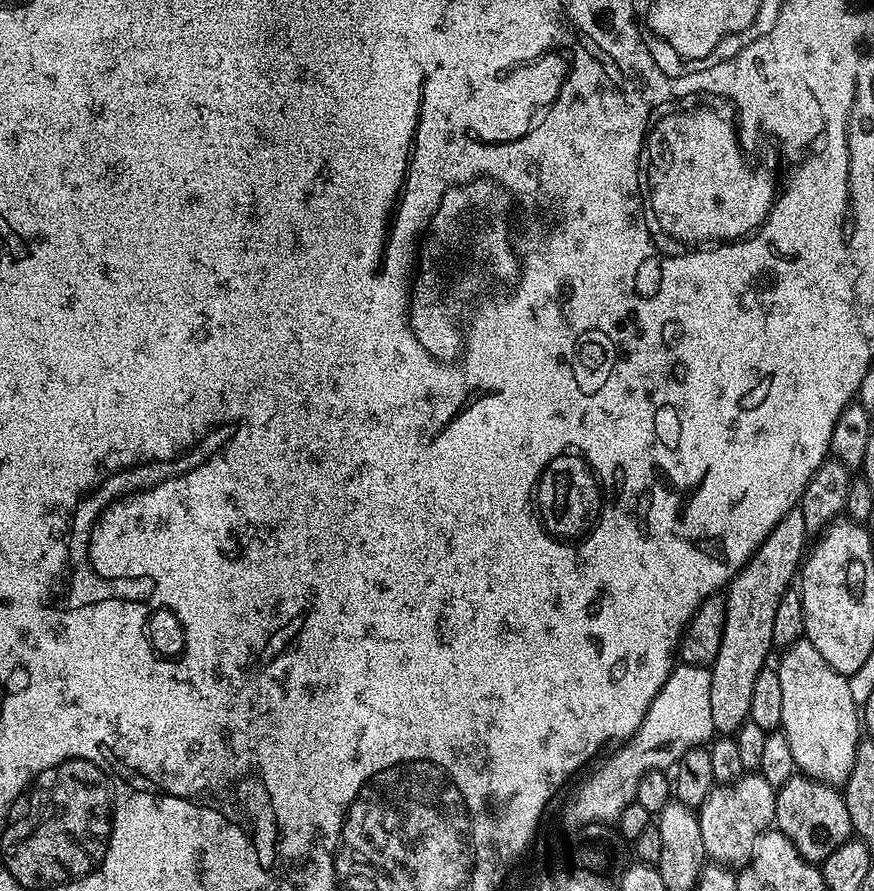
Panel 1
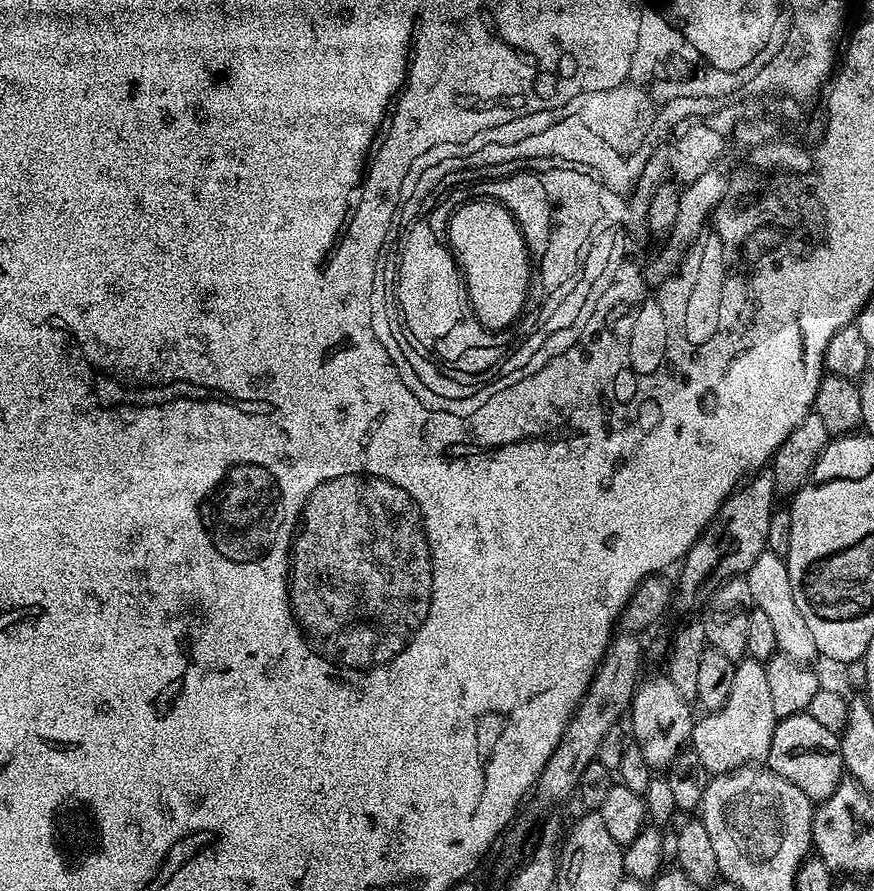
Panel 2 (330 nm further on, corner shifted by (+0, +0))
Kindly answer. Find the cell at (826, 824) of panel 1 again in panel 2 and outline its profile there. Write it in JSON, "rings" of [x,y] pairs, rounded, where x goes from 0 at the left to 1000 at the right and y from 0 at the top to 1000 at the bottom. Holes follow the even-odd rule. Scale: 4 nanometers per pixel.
{"rings":[[[924,799],[889,807],[876,857],[886,869],[899,873],[899,878],[908,878],[931,900],[950,896],[968,871],[960,825],[945,819]]]}

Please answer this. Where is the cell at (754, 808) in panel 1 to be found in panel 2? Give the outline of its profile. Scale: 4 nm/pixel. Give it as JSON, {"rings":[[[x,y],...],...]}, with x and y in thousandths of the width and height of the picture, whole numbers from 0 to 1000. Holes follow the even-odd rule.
{"rings":[[[847,741],[840,752],[840,770],[835,770],[831,792],[802,802],[802,808],[800,805],[793,811],[789,840],[811,869],[839,866],[842,862],[878,854],[890,806],[881,785],[881,769],[874,746],[875,742],[872,741]]]}

